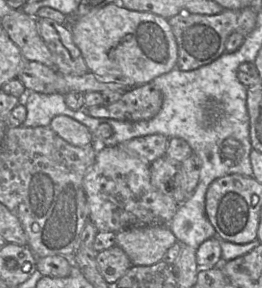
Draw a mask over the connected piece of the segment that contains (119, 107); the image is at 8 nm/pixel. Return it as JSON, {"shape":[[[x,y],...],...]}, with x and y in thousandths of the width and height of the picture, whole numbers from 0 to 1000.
{"shape":[[[569,285],[473,316],[462,340],[420,365],[347,372],[328,389],[359,410],[527,424],[595,403],[618,358],[618,323]]]}

